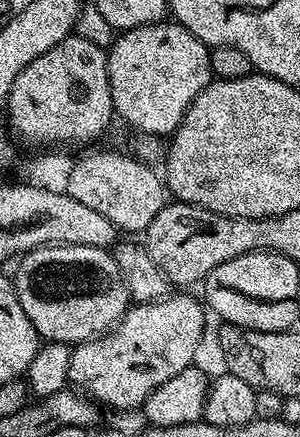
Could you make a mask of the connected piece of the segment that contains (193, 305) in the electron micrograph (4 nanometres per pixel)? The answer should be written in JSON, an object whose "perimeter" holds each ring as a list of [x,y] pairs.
{"perimeter":[[[170,293],[154,303],[130,306],[116,327],[72,348],[69,383],[102,408],[114,407],[117,411],[140,408],[163,381],[194,366],[193,358],[201,347],[207,316],[202,300],[197,299]]]}

